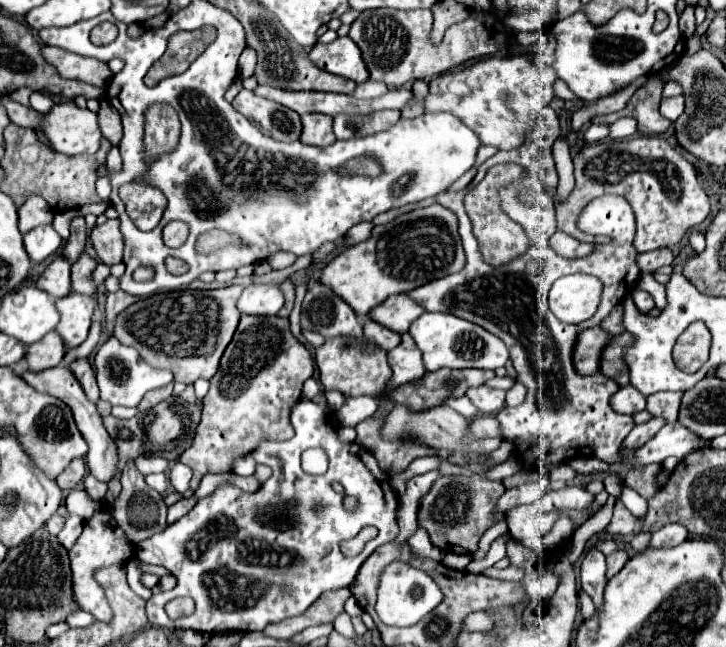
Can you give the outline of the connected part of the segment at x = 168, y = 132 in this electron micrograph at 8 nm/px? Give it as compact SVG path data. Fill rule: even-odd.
M152 106L146 112L146 136L144 144L148 154L170 152L178 142L181 124L171 106Z

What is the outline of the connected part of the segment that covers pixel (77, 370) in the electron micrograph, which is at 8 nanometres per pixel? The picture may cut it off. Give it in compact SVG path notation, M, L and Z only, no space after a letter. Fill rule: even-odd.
M76 360L76 362L70 366L70 370L72 370L72 374L76 376L76 380L80 382L86 398L96 404L98 398L100 398L100 390L98 390L96 376L94 376L94 370L92 370L90 362L88 362L88 360Z

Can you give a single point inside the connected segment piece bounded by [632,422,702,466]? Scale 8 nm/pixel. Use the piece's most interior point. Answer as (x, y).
(673, 440)

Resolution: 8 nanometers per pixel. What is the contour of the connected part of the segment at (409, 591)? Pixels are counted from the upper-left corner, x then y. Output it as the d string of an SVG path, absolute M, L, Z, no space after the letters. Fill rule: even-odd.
M392 562L384 568L380 586L378 586L378 604L376 612L380 620L388 626L412 626L420 618L424 618L428 612L432 612L442 600L442 592L436 586L436 582L422 570L416 570L404 562ZM420 588L420 596L414 594L414 590Z

